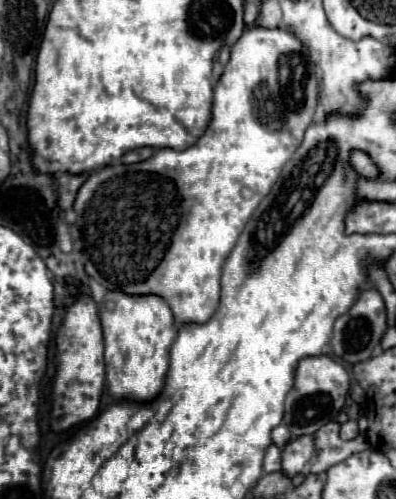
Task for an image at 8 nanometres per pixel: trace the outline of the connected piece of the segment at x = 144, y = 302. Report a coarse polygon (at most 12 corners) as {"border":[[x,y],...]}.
{"border":[[154,295],[100,305],[116,401],[158,397],[176,327]]}

